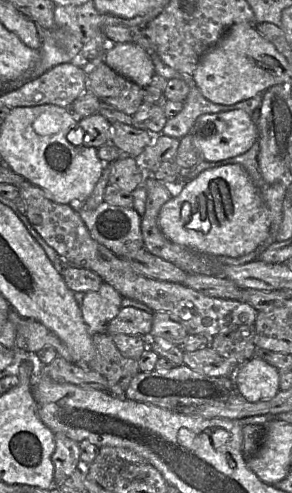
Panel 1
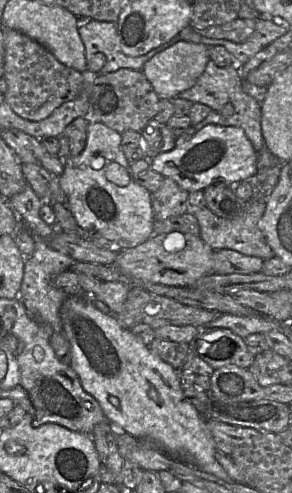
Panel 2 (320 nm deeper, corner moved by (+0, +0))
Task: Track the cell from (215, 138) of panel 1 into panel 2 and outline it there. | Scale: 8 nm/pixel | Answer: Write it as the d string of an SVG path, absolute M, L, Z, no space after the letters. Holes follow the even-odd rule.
M208 124L188 141L149 160L155 171L173 179L183 190L192 192L203 191L216 182L230 185L255 176L257 156L257 151L242 128Z

